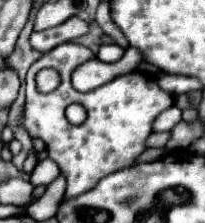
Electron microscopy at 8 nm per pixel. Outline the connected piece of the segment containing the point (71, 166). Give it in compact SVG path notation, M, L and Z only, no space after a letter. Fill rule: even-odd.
M60 44L46 52L40 60L36 60L28 74L26 74L26 130L30 136L40 138L46 144L48 156L60 166L60 172L66 176L66 198L78 196L98 184L106 174L116 172L120 168L132 166L134 158L144 152L144 140L152 134L152 122L154 118L164 112L166 108L174 106L174 96L160 90L156 84L156 78L152 74L142 72L130 72L124 76L114 78L112 82L92 90L92 92L78 92L72 88L70 74L72 70L94 58L94 54L80 44ZM42 68L54 68L60 72L62 82L60 86L50 94L36 92L36 72ZM70 104L82 104L88 110L88 118L80 126L72 126L64 110Z

